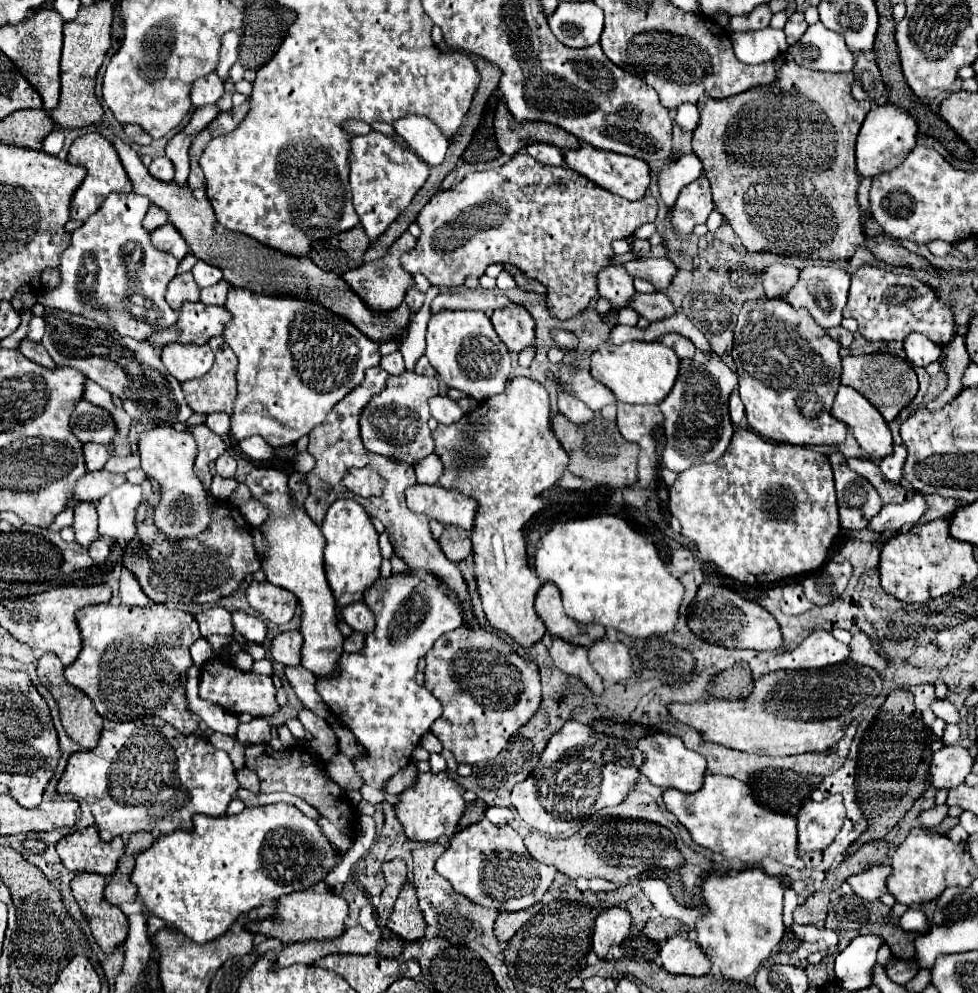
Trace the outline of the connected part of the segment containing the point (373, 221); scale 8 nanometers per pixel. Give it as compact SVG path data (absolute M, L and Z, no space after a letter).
M377 131L351 139L349 169L353 207L371 241L375 241L397 219L397 215L411 203L413 195L429 175L427 163L423 163L409 149L397 145L391 137Z

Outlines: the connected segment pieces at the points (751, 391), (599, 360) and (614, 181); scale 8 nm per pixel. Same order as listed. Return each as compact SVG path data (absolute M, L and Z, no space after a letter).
M759 299L759 301L747 301L743 303L739 317L737 317L737 327L735 327L735 343L733 343L733 361L737 365L737 375L739 375L739 395L741 401L745 405L745 415L747 421L751 425L751 429L755 429L757 435L773 439L773 441L783 441L783 443L791 443L791 445L839 445L843 443L845 435L847 435L847 425L843 421L837 421L835 417L831 417L831 403L833 397L841 385L839 377L841 377L841 357L839 357L839 343L835 339L831 339L827 335L827 331L823 327L819 327L813 319L811 313L807 309L795 309L791 307L785 299Z
M629 341L621 345L603 343L591 355L591 375L605 387L609 387L617 401L623 403L659 403L671 391L675 377L679 371L679 357L673 349L663 347L661 343L643 343L643 341Z
M581 141L581 147L577 151L565 151L565 163L573 171L577 171L579 175L585 175L587 179L591 179L595 185L599 185L599 187L603 187L619 197L625 197L629 201L643 199L647 195L647 189L651 183L651 169L645 161L635 159L635 157L623 157L617 153L599 151L583 141Z

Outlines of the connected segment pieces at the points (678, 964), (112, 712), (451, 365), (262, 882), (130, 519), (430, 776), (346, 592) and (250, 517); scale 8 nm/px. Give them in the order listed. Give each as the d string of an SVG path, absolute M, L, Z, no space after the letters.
M679 935L669 937L663 943L659 955L661 955L663 967L669 973L699 977L711 971L711 961L707 959L707 955L703 955L703 949L695 941L689 941Z
M89 605L77 611L77 625L83 637L83 651L73 665L65 669L65 679L79 687L95 703L97 713L103 719L115 717L115 721L131 721L141 717L161 717L171 723L179 733L193 733L199 725L199 717L193 717L185 703L185 671L193 665L189 647L201 637L197 621L191 613L169 609L165 605L151 607L127 607L127 605Z
M445 309L441 313L431 315L429 327L427 327L427 359L435 367L437 375L445 381L447 387L455 387L469 397L483 401L489 399L491 395L499 395L505 391L505 385L509 381L509 371L511 371L511 357L507 347L503 347L503 341L495 333L489 317L483 311L451 311Z
M257 805L245 807L231 817L193 815L191 831L177 829L161 835L153 847L139 853L131 881L137 887L137 897L151 915L165 919L195 943L209 943L223 937L239 915L275 903L283 895L299 893L321 883L327 873L335 869L337 861L339 855L319 831L317 821L305 817L295 805Z
M129 481L101 497L95 505L99 515L99 533L121 541L131 541L135 537L135 511L139 503L141 487Z
M445 771L419 773L417 785L403 791L399 795L399 801L395 803L395 813L405 829L405 835L413 841L437 841L443 835L451 837L465 811L463 793L465 793L465 787L453 781Z
M337 499L329 505L325 519L321 523L325 545L325 573L327 583L333 591L337 607L345 607L353 601L363 601L363 593L367 587L375 583L379 577L381 567L381 553L379 553L379 535L371 523L367 511L355 499Z
M257 499L247 501L247 505L241 509L241 513L243 513L243 517L247 519L247 523L251 527L259 527L267 519L267 515L269 515L267 507L263 507L263 503L259 503Z

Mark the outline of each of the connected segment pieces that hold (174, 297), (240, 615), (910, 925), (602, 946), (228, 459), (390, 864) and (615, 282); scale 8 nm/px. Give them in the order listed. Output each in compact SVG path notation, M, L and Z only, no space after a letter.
M191 273L177 275L169 283L165 299L167 299L167 303L171 305L173 311L181 311L183 303L187 303L187 301L199 301L199 285L195 283L193 275Z
M233 611L233 627L237 633L241 633L245 639L249 641L255 641L255 643L261 643L267 635L267 625L265 621L257 619L257 617L251 617L243 611Z
M907 909L901 919L899 919L899 927L905 931L905 933L915 933L915 935L921 935L929 929L929 923L927 923L927 917L923 915L923 911L915 911L915 909Z
M623 907L605 909L597 917L595 935L593 935L593 951L597 953L597 957L603 959L613 945L619 945L627 937L629 925L631 925L631 915L627 909Z
M223 453L217 459L217 475L223 479L231 479L235 477L235 459L229 453Z
M393 859L383 863L383 875L385 875L385 887L381 893L381 901L377 905L377 915L381 921L385 921L395 905L395 899L403 887L403 883L407 881L407 867L403 859Z
M623 265L603 267L603 271L599 273L599 279L597 279L597 289L599 289L601 297L611 301L613 309L625 307L627 301L635 293L633 279L631 279L631 275L627 273L627 269Z

